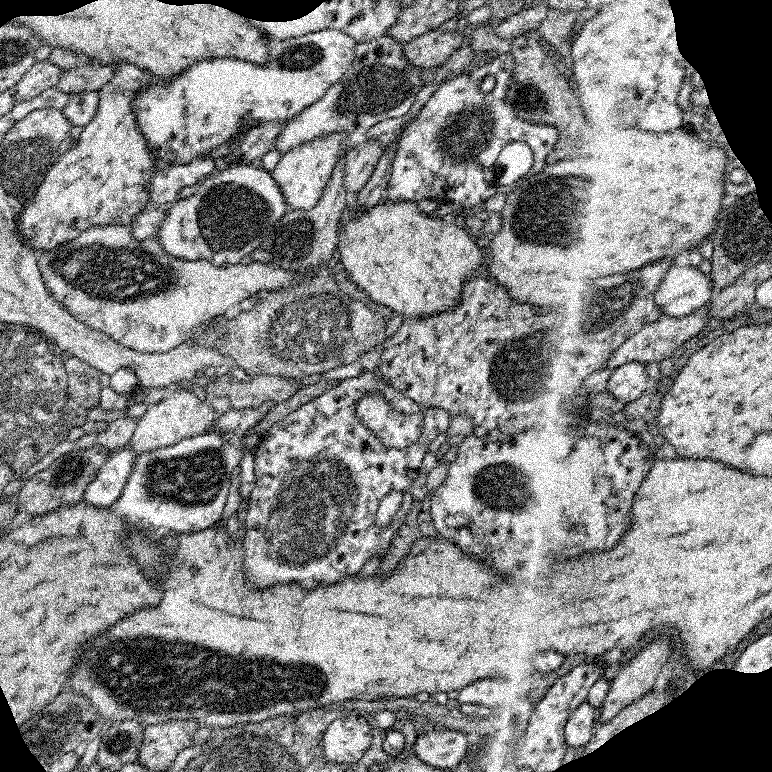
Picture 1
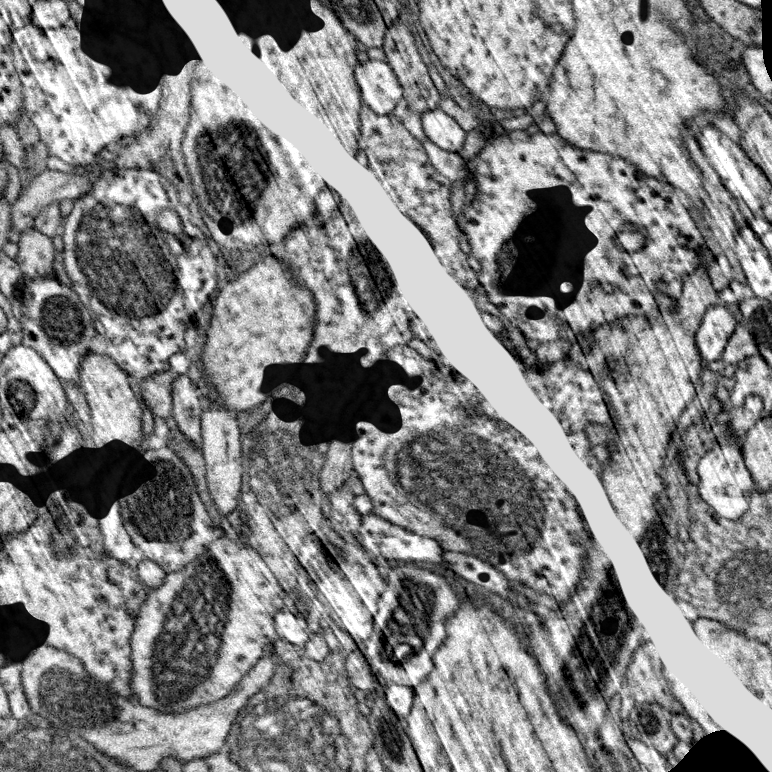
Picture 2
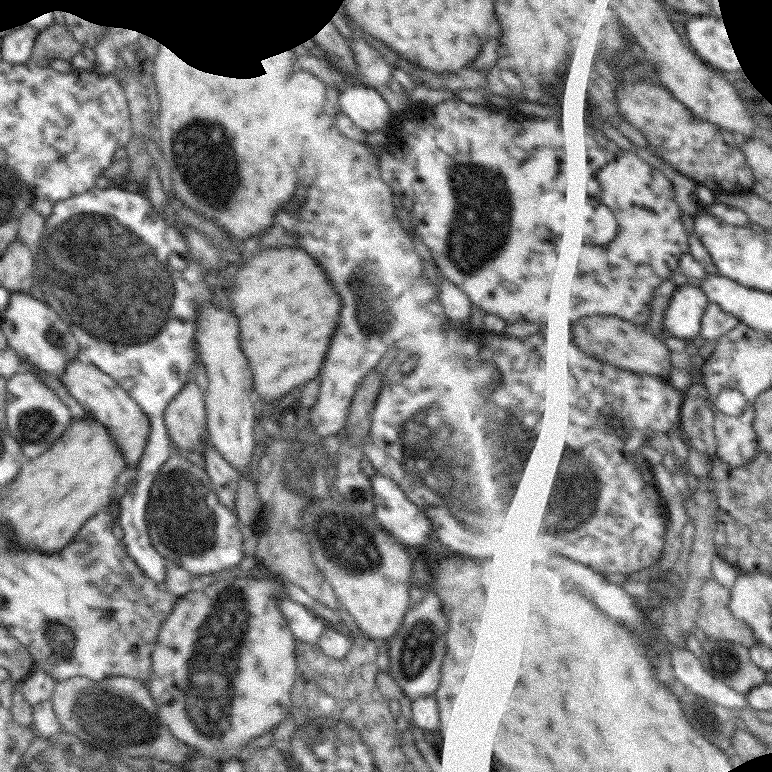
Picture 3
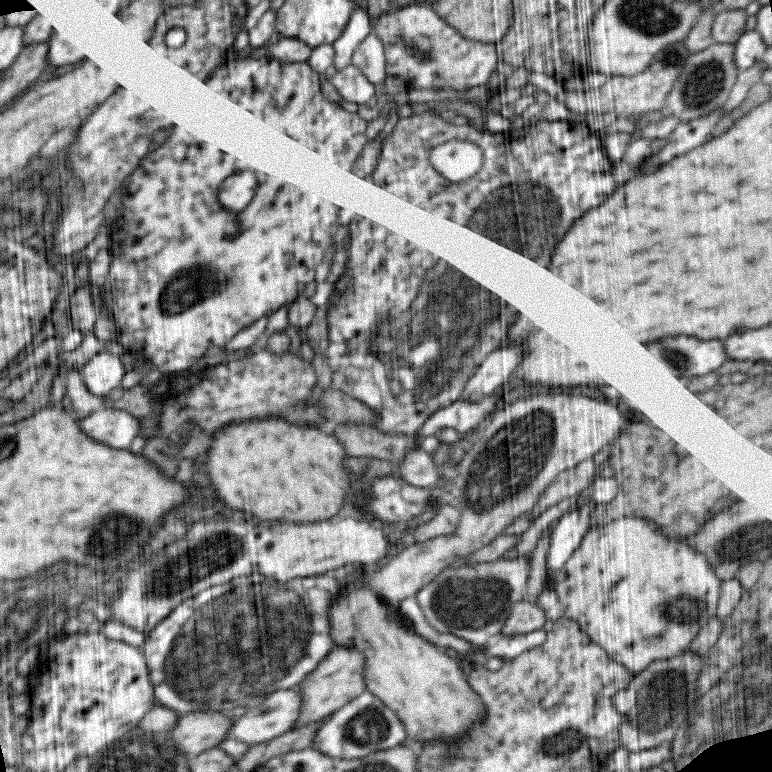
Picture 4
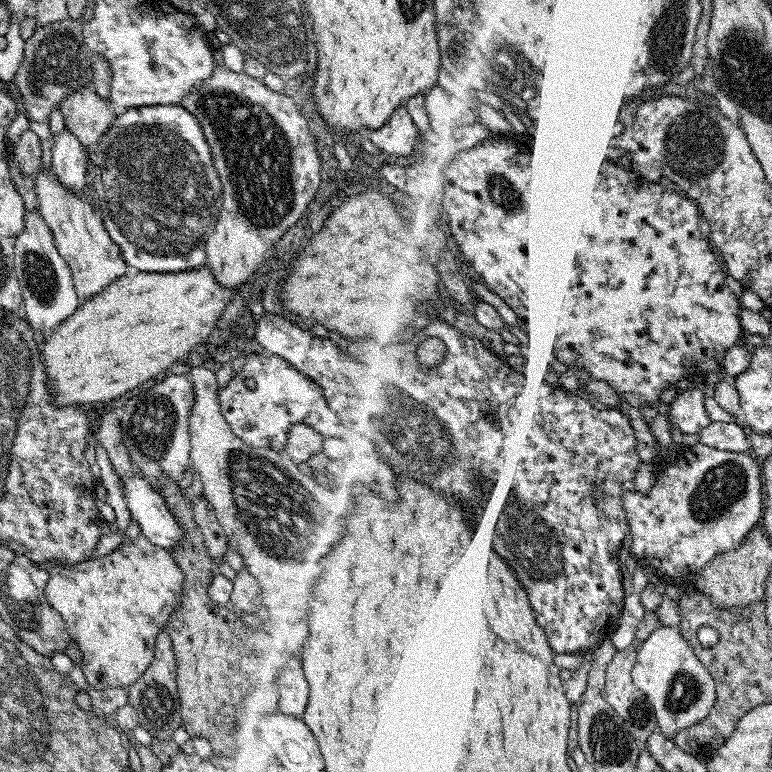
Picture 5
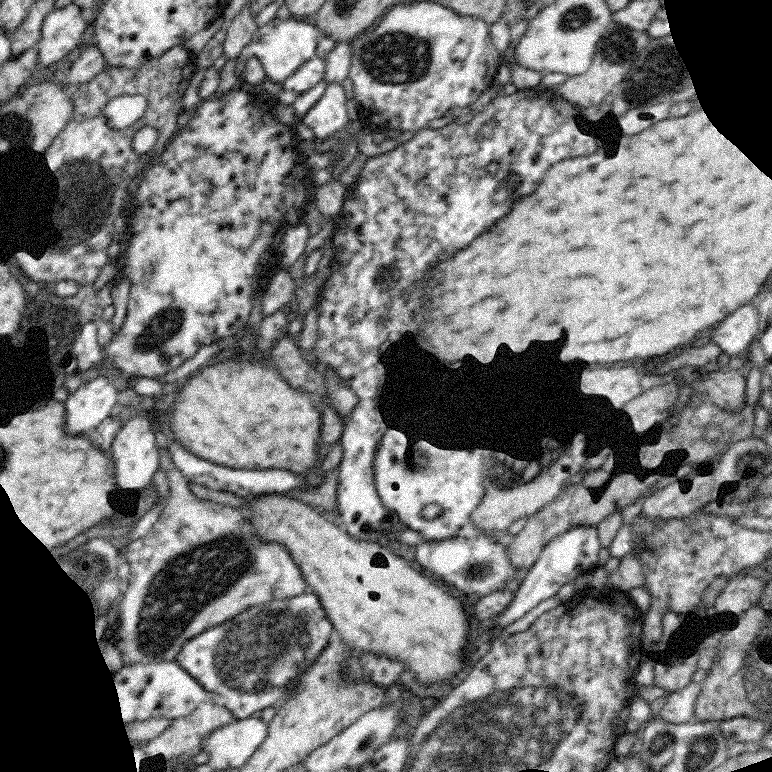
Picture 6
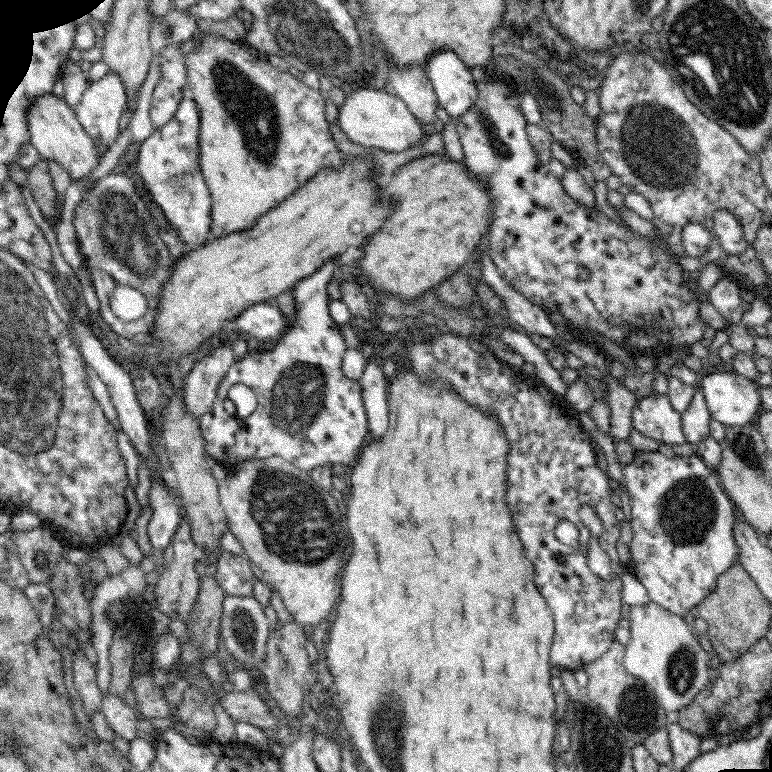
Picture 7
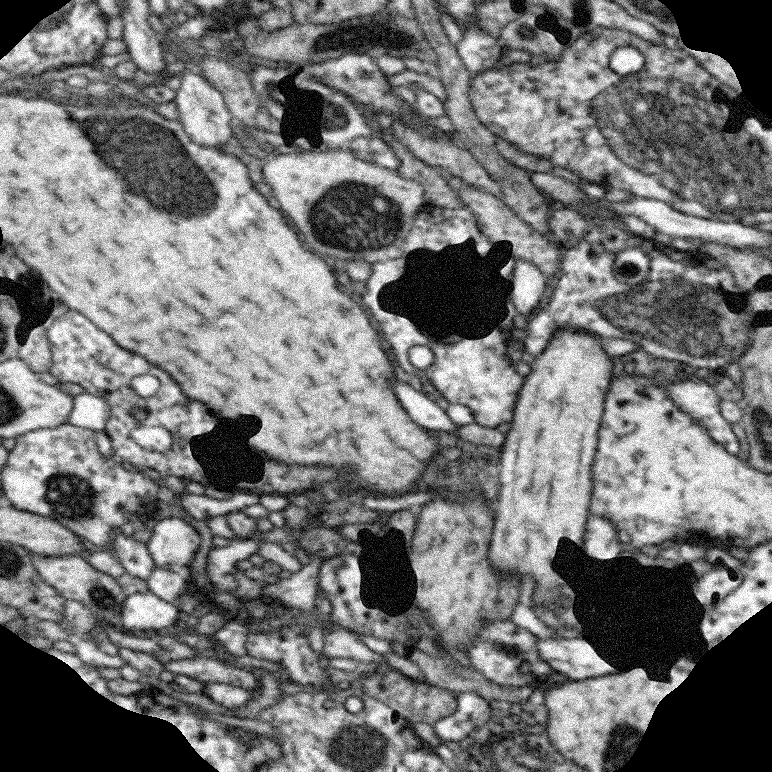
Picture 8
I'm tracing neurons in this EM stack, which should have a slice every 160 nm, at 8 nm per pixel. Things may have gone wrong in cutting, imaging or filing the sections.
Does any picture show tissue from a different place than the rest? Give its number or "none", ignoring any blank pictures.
none

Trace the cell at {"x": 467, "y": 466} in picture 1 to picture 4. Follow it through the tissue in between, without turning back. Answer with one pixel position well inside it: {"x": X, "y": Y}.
{"x": 187, "y": 278}

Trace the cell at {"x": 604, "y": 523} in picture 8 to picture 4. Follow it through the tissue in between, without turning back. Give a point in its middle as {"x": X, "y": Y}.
{"x": 109, "y": 426}

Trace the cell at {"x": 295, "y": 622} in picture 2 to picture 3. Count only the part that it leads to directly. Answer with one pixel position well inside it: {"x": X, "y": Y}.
{"x": 305, "y": 627}

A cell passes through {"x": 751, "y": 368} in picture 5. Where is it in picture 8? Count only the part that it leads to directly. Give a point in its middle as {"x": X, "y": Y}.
{"x": 144, "y": 609}

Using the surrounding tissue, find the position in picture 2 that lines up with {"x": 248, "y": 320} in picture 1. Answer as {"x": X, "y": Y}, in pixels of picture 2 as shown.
{"x": 261, "y": 518}

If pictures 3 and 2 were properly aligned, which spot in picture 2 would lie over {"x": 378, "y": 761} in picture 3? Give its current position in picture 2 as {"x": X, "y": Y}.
{"x": 339, "y": 756}

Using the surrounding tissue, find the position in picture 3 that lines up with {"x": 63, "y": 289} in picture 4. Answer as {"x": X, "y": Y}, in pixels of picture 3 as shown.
{"x": 447, "y": 56}

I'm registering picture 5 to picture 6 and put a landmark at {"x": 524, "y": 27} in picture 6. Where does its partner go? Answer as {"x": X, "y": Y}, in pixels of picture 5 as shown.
{"x": 689, "y": 626}

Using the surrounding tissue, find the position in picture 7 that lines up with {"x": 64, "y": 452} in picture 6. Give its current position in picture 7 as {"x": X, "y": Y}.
{"x": 427, "y": 60}

